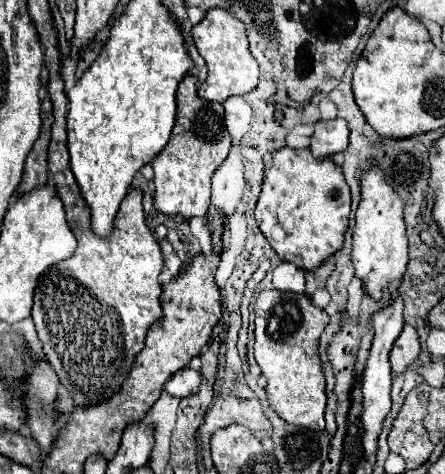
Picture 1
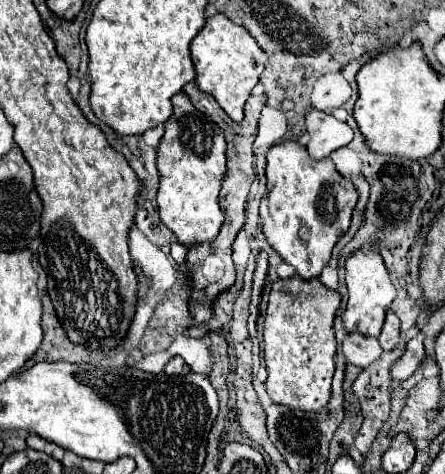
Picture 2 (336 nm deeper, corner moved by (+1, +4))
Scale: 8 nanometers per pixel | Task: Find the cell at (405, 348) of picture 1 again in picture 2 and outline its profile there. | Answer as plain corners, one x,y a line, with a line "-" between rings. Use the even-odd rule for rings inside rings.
394,312
386,314
386,322
384,322
384,328
382,328
378,340
386,352
396,348
396,344
400,340
400,320
398,320
398,316
394,316

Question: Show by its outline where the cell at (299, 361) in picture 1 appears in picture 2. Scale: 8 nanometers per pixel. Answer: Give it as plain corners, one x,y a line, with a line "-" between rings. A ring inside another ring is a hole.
292,276
272,284
264,320
264,360
268,370
266,390
276,404
304,412
318,412
328,404
336,354
332,324
338,308
340,294
328,290
318,278
304,280

